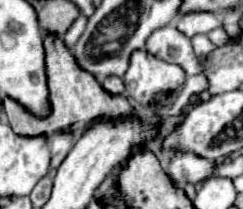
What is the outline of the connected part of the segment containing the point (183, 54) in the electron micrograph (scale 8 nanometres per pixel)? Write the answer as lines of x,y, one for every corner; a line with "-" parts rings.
173,25
153,31
145,43
145,49
167,63
181,65
187,75
197,75
203,71
199,59
193,55
191,41

